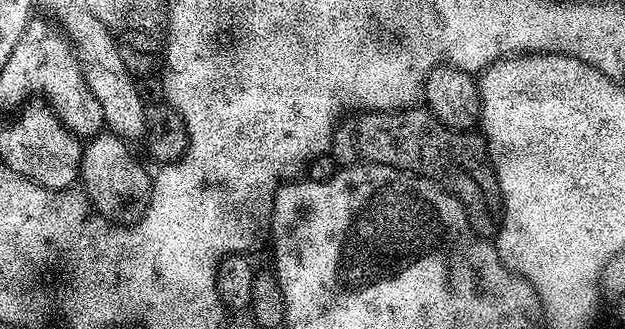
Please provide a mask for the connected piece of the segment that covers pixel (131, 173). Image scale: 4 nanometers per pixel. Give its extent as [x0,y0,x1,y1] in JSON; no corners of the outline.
[80,130,153,225]

